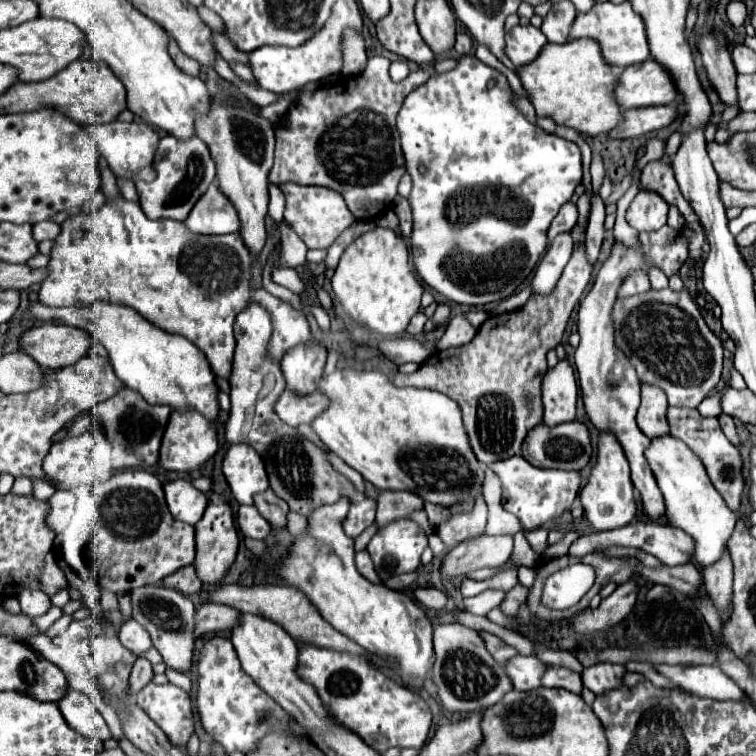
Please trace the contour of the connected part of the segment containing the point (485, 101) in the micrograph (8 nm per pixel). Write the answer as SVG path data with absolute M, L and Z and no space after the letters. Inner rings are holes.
M463 55L459 57L459 65L453 71L447 73L433 73L431 79L411 91L397 115L397 129L401 131L401 147L405 153L407 161L407 173L413 179L413 191L409 195L409 205L413 209L413 241L411 241L411 253L413 253L413 263L419 273L419 277L435 291L445 295L453 303L461 305L487 305L493 301L501 301L509 295L513 295L533 273L537 261L541 259L545 247L547 247L547 229L551 225L551 219L557 215L559 207L567 203L573 197L575 187L583 179L581 171L581 151L573 141L567 141L563 137L551 135L535 125L531 125L511 103L511 89L507 83L507 77L499 73L493 67L487 67L481 63L475 55ZM489 81L495 81L495 85L489 89ZM419 165L427 167L427 173L419 173Z

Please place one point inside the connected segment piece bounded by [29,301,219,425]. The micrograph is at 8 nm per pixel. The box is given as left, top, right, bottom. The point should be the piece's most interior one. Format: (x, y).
(167, 369)

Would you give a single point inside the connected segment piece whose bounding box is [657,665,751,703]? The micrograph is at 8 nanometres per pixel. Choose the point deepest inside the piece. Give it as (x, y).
(704, 681)

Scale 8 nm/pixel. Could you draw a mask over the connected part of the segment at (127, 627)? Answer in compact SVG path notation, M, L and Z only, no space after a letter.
M129 619L129 621L119 629L119 639L121 639L121 643L123 643L129 651L133 651L135 655L141 655L143 651L147 651L147 649L153 647L149 633L147 633L135 619Z

